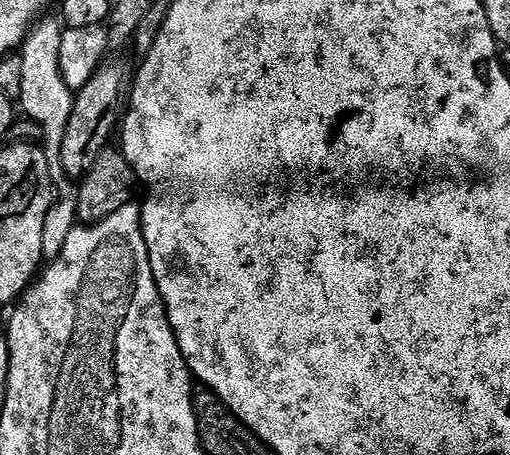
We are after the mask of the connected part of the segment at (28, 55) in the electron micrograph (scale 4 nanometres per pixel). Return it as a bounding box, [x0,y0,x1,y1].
[19,17,78,261]

